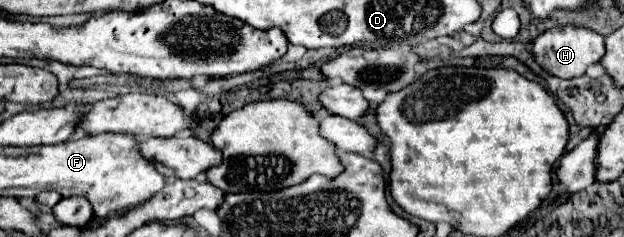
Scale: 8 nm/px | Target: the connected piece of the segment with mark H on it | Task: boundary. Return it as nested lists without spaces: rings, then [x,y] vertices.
[[[573,24],[557,26],[535,38],[533,56],[553,76],[577,78],[577,76],[583,76],[591,64],[597,64],[601,56],[605,56],[605,38],[585,26],[573,26]]]

